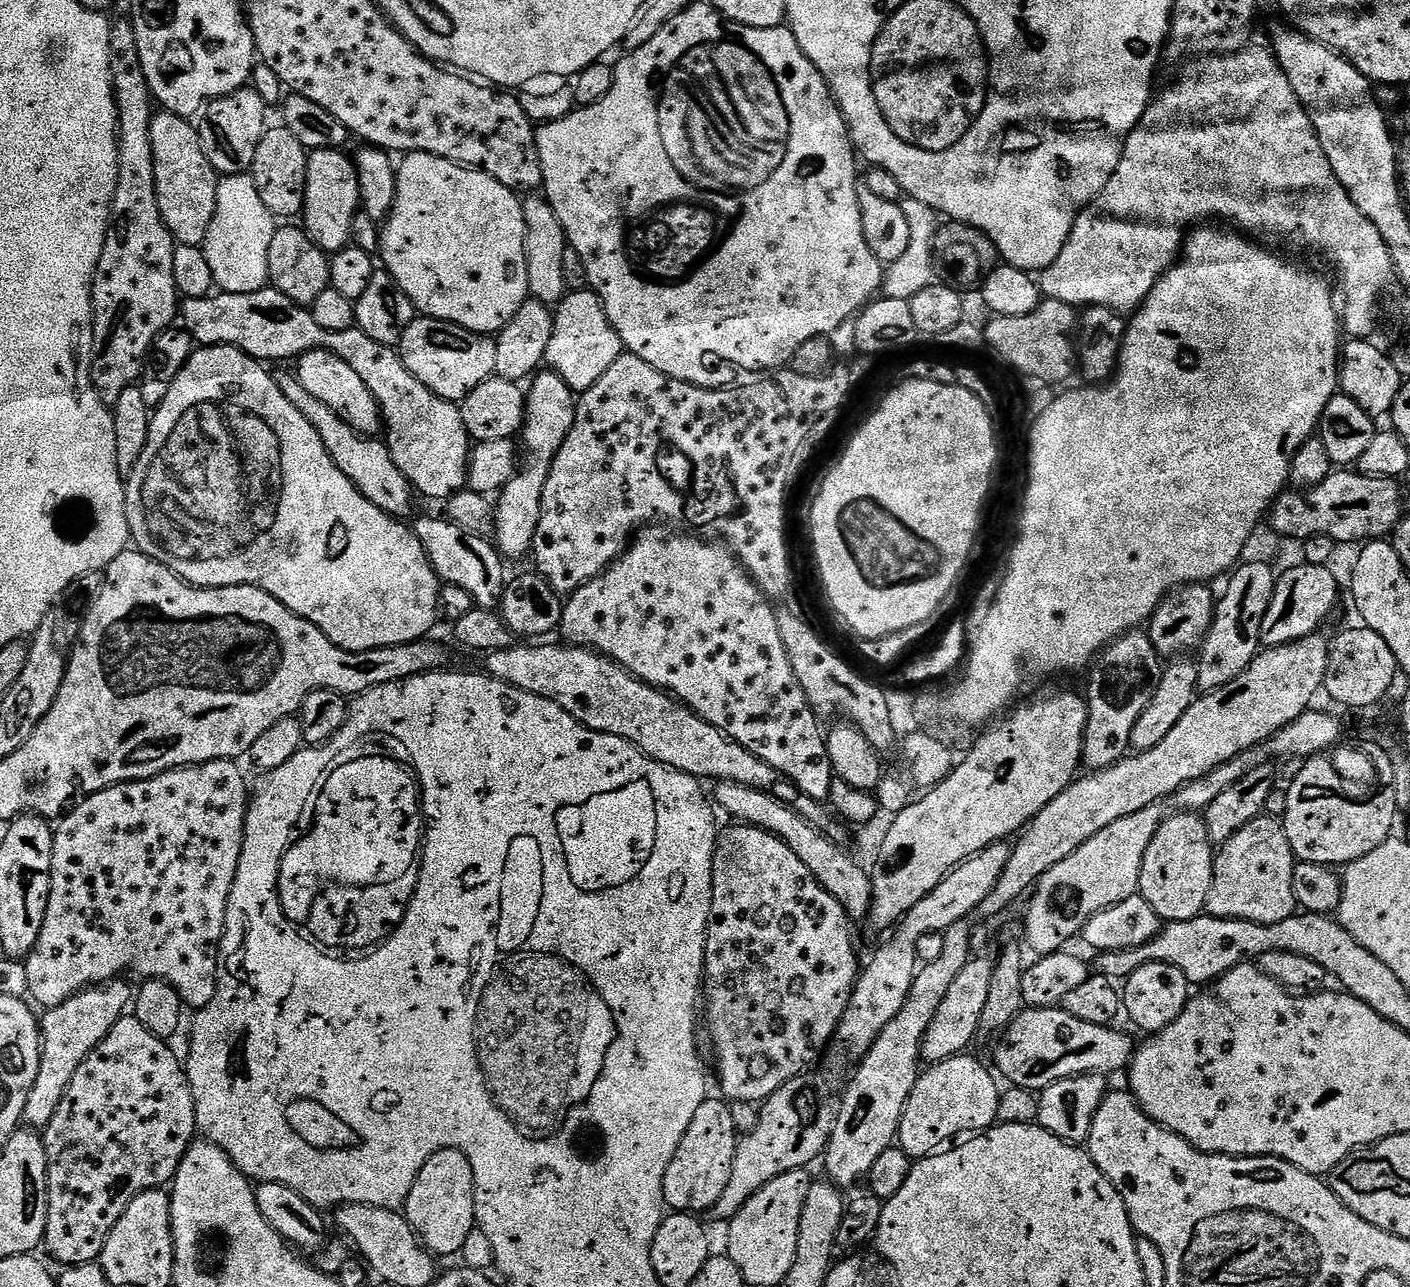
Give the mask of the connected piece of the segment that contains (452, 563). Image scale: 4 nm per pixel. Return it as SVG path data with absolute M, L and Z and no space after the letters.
M424 516L414 524L418 542L422 542L422 550L426 550L437 576L444 584L462 586L478 608L499 609L506 583L506 561L499 548L491 539L470 534L470 530L462 530L453 520L440 516Z

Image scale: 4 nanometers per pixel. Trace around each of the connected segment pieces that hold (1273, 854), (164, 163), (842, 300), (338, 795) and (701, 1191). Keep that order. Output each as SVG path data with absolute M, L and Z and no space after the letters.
M1267 814L1255 816L1234 834L1234 838L1219 845L1215 853L1207 915L1259 924L1286 922L1286 918L1298 912L1294 898L1294 870L1297 863L1283 823Z
M167 110L157 111L152 117L150 138L154 146L154 182L158 194L158 210L162 214L164 225L170 230L176 244L199 248L210 230L210 222L214 222L214 210L218 198L216 189L218 173L206 158L197 125L192 123L191 119L175 116Z
M693 2L682 14L670 18L646 46L638 50L621 55L620 65L617 63L614 68L614 86L610 86L610 94L602 98L602 102L594 102L585 108L577 107L568 116L563 116L557 120L550 120L541 123L536 128L536 141L538 142L538 158L542 158L542 195L548 204L558 214L558 222L562 222L564 236L568 239L568 247L578 250L582 262L586 266L586 278L588 288L595 292L597 298L602 302L606 310L606 318L610 318L610 326L622 338L625 349L631 355L642 358L654 370L666 374L670 378L678 378L687 384L697 384L700 388L726 388L735 385L741 379L740 372L760 372L756 374L771 374L777 370L784 370L791 365L794 354L798 354L798 348L804 343L810 342L810 338L819 336L831 337L842 322L852 320L857 314L864 311L873 300L877 299L878 293L884 287L886 275L885 265L870 250L866 242L866 234L862 226L862 210L858 202L858 172L856 176L856 160L858 153L852 147L852 136L848 133L848 123L844 121L844 115L840 113L840 107L836 105L836 100L832 96L828 83L824 81L824 76L816 69L814 62L806 58L802 46L798 46L798 38L794 38L791 28L781 26L778 28L755 28L739 24L737 20L730 20L723 16L717 8L713 8L711 3Z
M374 756L364 759L363 765L358 762L343 764L325 777L314 800L312 826L293 841L283 856L279 870L279 901L289 921L306 922L305 929L317 945L328 950L368 950L391 936L416 893L416 879L424 859L422 797L415 773L392 758Z
M709 1098L702 1102L702 1106L698 1106L682 1142L678 1142L678 1150L674 1150L674 1159L664 1179L664 1202L672 1212L707 1213L714 1202L722 1198L722 1190L726 1190L730 1182L738 1131L736 1116L732 1113L733 1105L720 1100Z

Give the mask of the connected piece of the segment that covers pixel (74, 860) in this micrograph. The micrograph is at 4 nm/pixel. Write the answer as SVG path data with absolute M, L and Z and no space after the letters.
M211 760L205 764L194 764L190 768L174 768L160 776L151 776L149 780L129 780L126 784L115 784L113 788L83 797L59 821L61 824L55 825L52 837L52 881L46 906L46 922L42 922L42 934L38 934L34 950L24 960L29 982L28 996L33 1005L41 1004L41 1009L44 1010L62 1006L66 998L74 998L74 994L86 988L106 984L128 974L124 972L133 972L144 980L166 981L180 992L189 1009L199 1010L210 1003L218 986L220 943L224 937L226 906L230 890L234 886L238 858L242 854L244 819L250 803L250 784L244 781L244 772L238 765L239 763L230 760Z

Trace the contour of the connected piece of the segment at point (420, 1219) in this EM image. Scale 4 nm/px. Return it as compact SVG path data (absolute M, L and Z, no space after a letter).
M453 1148L438 1150L438 1154L422 1166L402 1211L420 1237L420 1243L433 1257L452 1256L462 1251L464 1243L472 1236L472 1228L474 1232L478 1224L474 1170L466 1154Z

